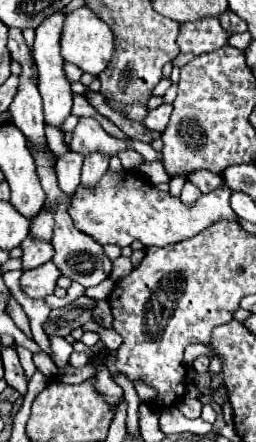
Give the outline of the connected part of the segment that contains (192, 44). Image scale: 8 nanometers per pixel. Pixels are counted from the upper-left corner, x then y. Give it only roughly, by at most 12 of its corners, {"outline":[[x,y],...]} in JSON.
{"outline":[[219,18],[179,24],[181,52],[201,56],[227,46]]}

